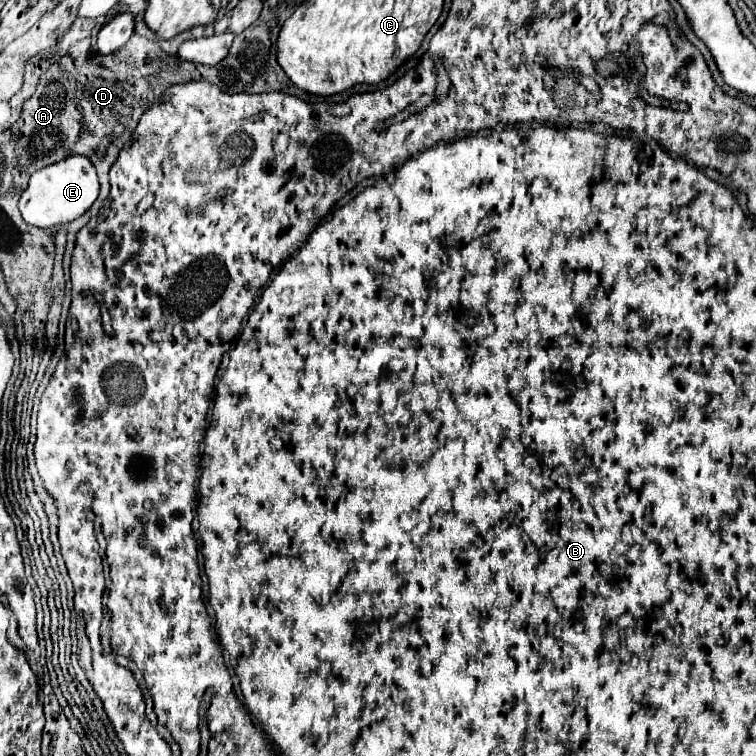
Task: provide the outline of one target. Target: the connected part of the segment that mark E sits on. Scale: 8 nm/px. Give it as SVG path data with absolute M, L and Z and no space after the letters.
M70 155L58 163L42 167L30 175L28 187L18 201L18 209L28 225L34 227L56 227L70 223L84 215L98 197L96 169L84 155Z

